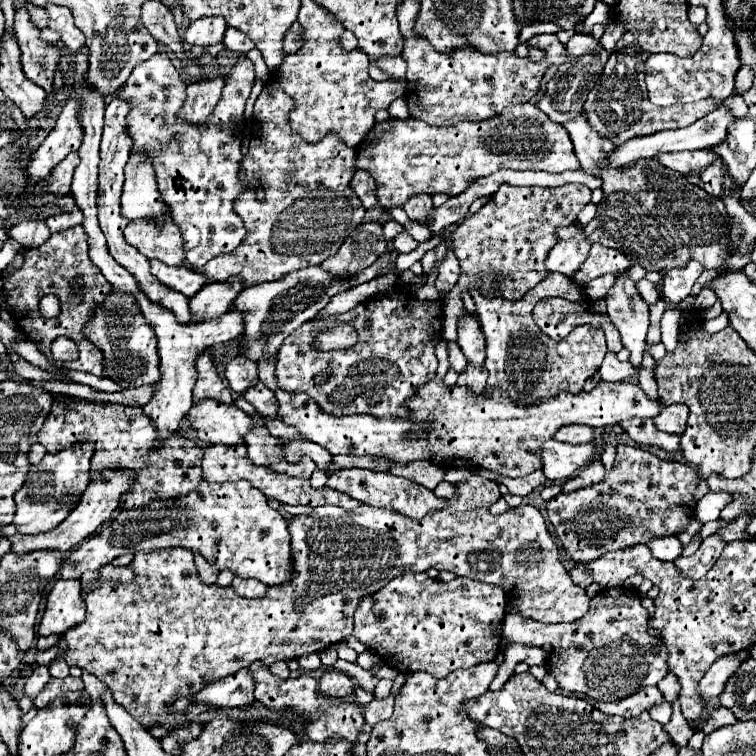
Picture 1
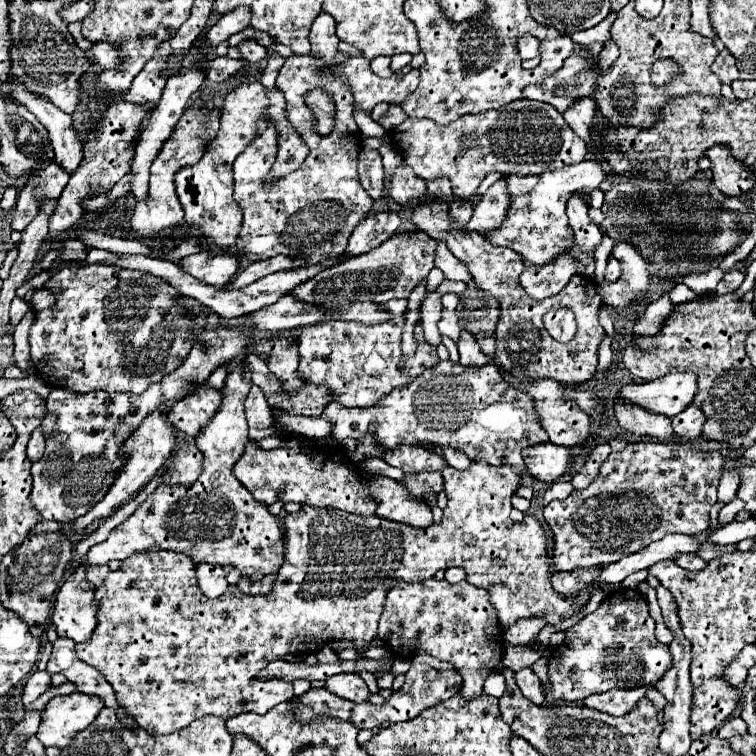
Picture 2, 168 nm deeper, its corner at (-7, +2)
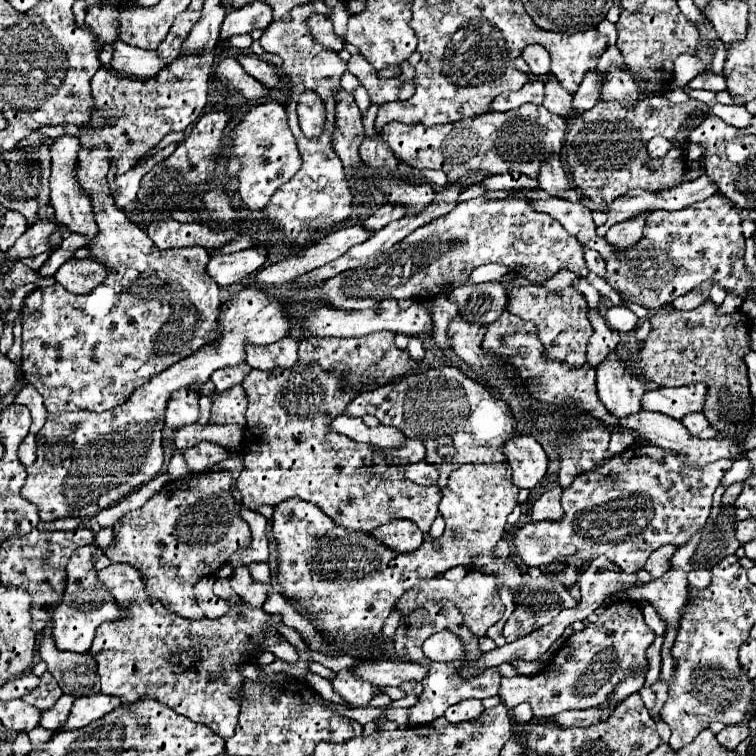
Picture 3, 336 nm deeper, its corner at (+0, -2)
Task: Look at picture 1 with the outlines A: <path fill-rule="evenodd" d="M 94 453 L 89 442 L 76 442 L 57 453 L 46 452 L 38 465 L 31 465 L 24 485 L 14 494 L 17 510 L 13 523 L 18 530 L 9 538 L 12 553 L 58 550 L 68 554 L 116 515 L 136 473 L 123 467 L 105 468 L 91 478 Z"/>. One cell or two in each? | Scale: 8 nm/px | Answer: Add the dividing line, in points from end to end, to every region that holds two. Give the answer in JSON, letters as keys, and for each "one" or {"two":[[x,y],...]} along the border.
{"A":{"two":[[91,478],[76,506],[63,521],[44,532],[33,534],[17,532]]}}

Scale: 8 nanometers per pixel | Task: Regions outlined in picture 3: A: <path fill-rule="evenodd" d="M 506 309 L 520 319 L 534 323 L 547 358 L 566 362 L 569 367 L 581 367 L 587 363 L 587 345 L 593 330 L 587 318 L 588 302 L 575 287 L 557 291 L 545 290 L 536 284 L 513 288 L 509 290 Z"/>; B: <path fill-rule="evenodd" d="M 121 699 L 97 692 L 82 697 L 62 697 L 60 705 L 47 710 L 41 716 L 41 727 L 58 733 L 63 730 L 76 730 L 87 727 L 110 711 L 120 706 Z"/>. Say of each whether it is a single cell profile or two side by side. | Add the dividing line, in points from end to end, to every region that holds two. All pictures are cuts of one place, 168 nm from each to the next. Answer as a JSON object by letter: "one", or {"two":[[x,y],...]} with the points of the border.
{"A":"one","B":{"two":[[74,700],[63,724],[64,729]]}}

